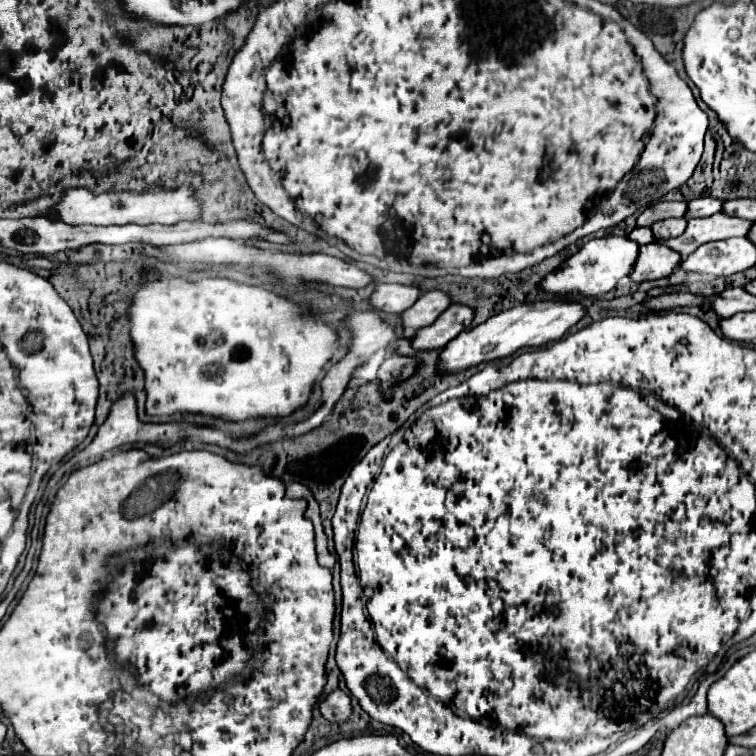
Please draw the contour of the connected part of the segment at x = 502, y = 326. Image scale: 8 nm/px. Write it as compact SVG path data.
M541 300L533 304L523 304L511 310L505 310L487 322L469 328L461 332L455 340L451 340L439 356L439 372L443 374L455 374L463 372L471 366L477 366L481 362L491 362L497 358L507 358L519 348L537 348L547 342L559 340L571 326L575 326L583 316L587 314L587 308L579 302L565 302L565 300Z

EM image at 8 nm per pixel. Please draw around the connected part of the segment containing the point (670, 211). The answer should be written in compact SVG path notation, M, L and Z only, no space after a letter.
M657 202L639 214L637 226L653 226L655 222L661 222L665 218L683 218L685 208L687 202Z

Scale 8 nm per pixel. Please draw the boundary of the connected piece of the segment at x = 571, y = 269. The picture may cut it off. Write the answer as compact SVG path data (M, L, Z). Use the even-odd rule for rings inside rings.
M605 236L605 238L593 238L589 240L577 254L573 254L569 260L563 262L563 266L553 274L545 276L541 282L541 288L551 294L567 294L567 292L581 292L585 296L603 296L611 292L617 282L633 270L633 264L637 262L639 246L637 242L629 240L627 236Z

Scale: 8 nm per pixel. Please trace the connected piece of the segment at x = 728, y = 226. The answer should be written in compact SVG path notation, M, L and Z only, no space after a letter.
M713 214L709 218L693 218L687 224L687 230L673 238L665 240L669 248L681 252L681 256L689 256L695 252L701 244L713 242L713 240L727 240L733 236L747 236L749 228L753 226L753 220L741 220L737 216L725 216L725 214Z

